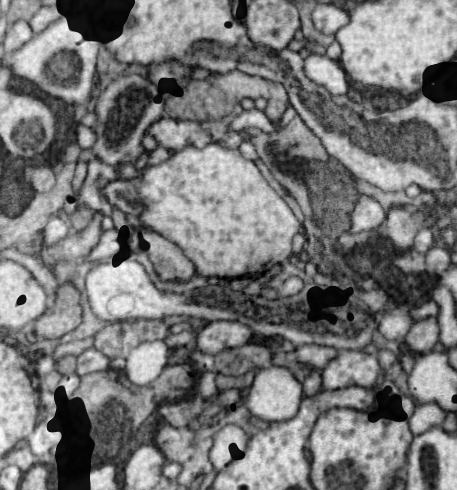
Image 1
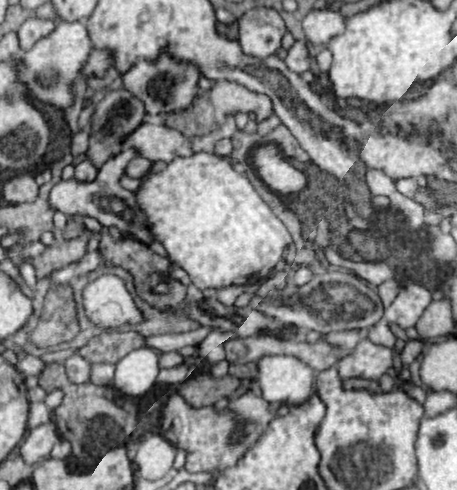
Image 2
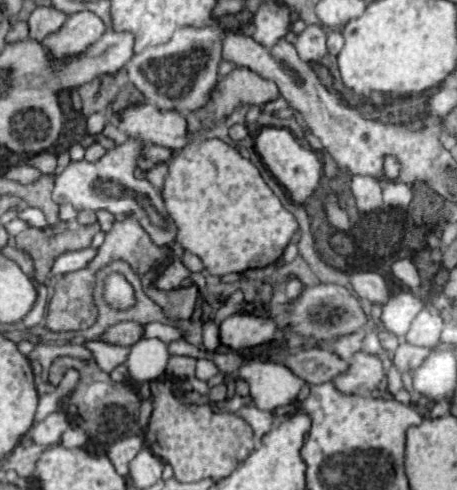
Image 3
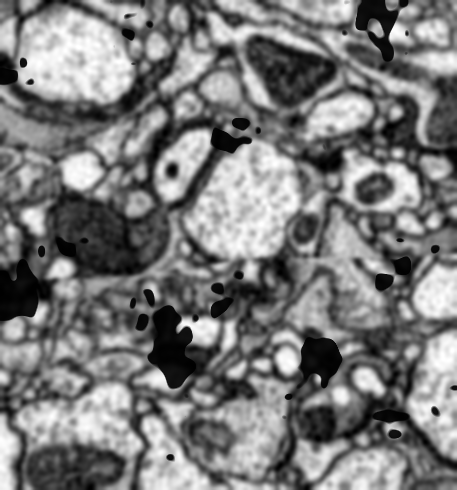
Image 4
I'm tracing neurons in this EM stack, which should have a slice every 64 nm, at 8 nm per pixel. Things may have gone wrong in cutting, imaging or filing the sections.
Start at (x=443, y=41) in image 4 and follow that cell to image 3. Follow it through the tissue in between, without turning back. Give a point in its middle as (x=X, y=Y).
(x=45, y=20)

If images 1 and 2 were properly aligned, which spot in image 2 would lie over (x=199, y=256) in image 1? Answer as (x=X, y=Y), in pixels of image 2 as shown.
(x=188, y=268)

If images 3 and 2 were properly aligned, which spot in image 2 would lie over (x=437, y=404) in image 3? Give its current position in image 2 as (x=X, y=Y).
(x=448, y=392)

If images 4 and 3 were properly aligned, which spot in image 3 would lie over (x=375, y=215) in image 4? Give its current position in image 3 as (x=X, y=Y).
(x=97, y=212)

